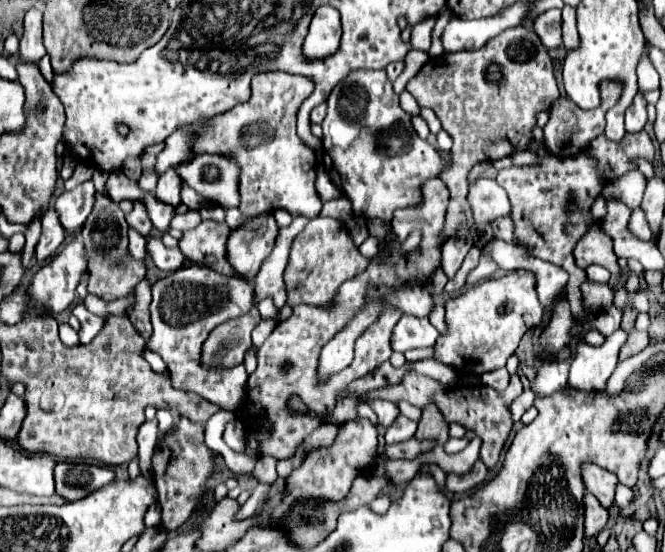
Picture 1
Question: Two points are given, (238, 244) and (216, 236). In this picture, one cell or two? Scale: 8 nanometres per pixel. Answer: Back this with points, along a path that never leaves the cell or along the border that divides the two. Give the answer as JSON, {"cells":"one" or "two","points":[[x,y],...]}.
{"cells":"two","points":[[232,229],[227,242],[227,260],[231,263],[232,269],[235,269],[244,277]]}

